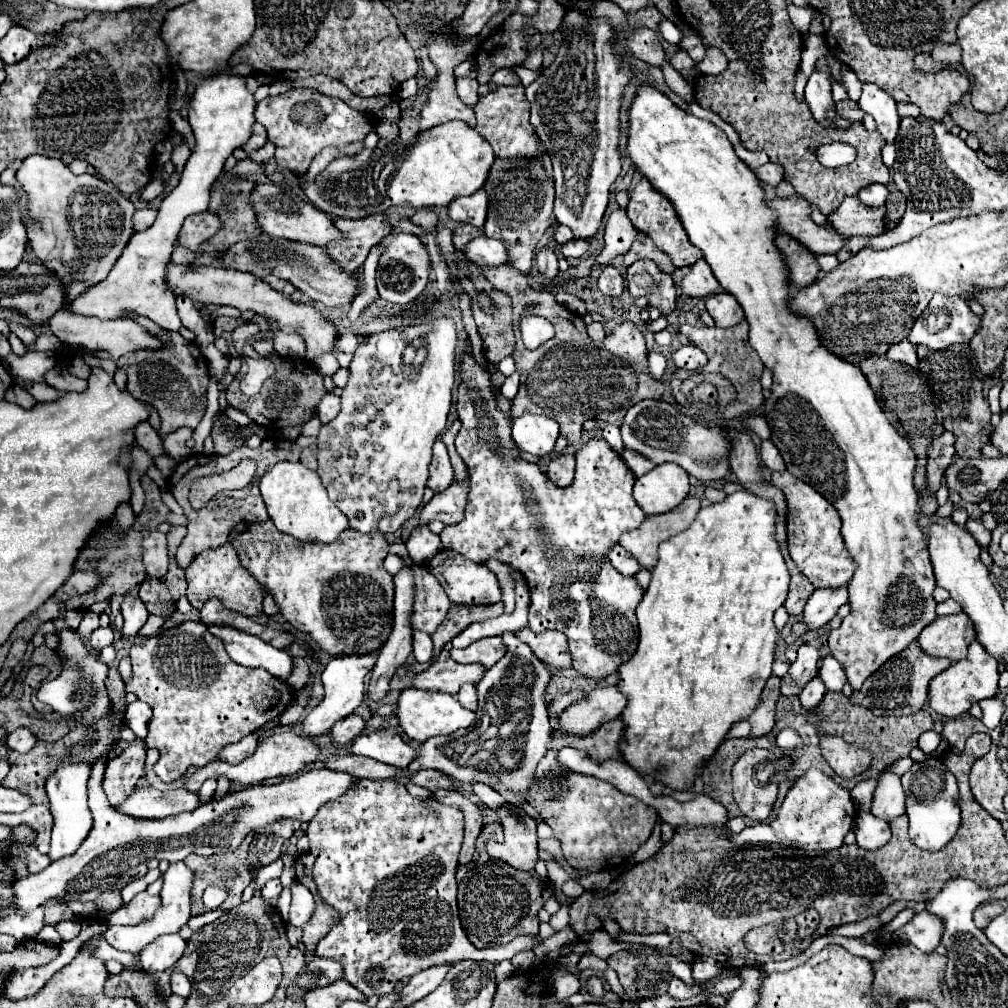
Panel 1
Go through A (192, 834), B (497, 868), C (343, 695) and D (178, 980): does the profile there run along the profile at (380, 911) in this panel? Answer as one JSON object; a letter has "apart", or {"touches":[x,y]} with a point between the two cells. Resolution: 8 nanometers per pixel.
{"A":{"touches":[332,800]},"B":{"touches":[465,932]},"C":"apart","D":"apart"}

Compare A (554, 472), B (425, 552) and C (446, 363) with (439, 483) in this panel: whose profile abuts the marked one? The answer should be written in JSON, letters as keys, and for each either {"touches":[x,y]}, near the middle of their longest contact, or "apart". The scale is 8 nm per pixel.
{"A":"apart","B":"apart","C":{"touches":[430,461]}}

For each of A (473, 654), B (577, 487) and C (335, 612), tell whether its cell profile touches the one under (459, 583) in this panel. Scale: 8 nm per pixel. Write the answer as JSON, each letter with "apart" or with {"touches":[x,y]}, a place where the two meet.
{"A":"apart","B":{"touches":[463,555]},"C":"apart"}

